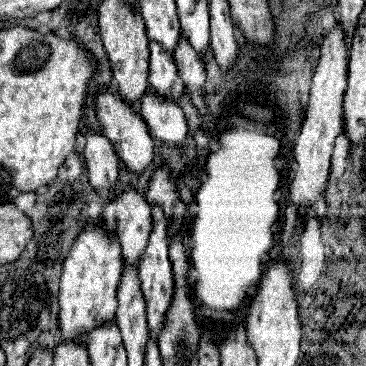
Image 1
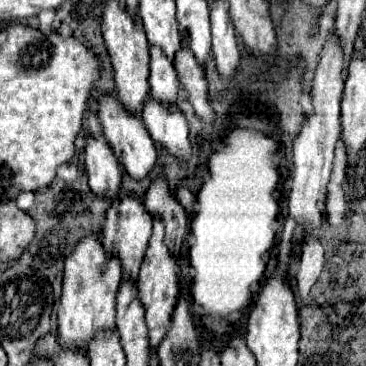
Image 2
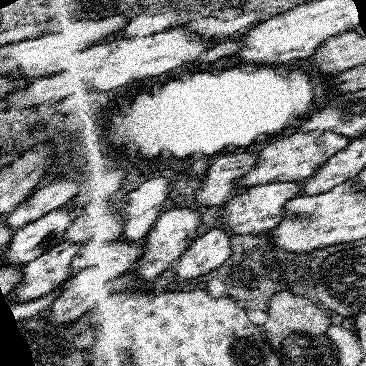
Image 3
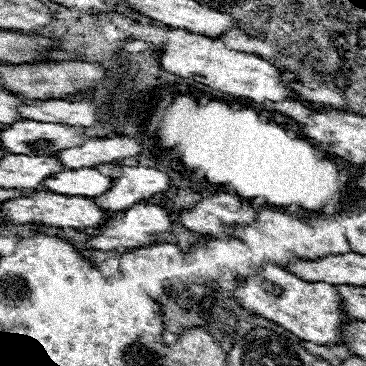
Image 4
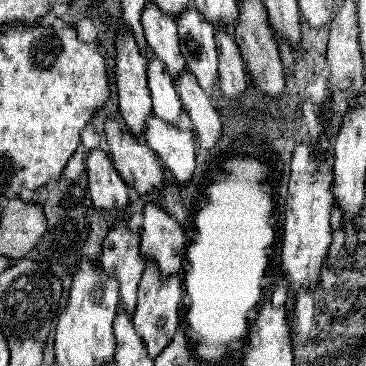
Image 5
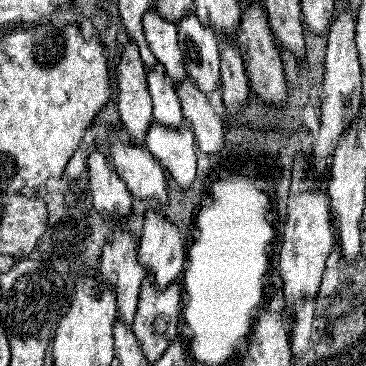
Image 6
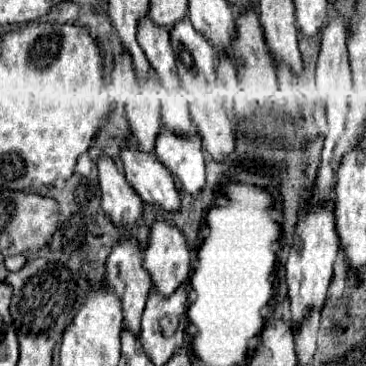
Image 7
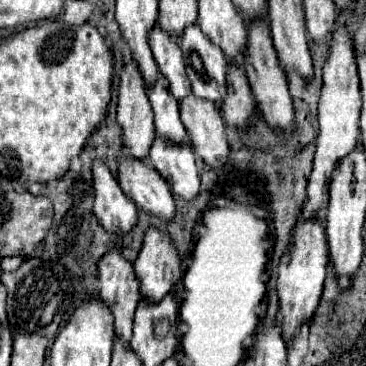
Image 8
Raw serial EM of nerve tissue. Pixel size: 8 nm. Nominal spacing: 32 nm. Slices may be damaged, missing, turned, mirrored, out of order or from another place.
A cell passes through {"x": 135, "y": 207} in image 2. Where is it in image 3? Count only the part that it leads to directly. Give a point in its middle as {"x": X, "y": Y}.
{"x": 258, "y": 208}

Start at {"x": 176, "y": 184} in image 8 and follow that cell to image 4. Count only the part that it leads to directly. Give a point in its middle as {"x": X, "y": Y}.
{"x": 137, "y": 184}

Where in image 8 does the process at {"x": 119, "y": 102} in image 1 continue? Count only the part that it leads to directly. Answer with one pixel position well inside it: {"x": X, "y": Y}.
{"x": 149, "y": 192}

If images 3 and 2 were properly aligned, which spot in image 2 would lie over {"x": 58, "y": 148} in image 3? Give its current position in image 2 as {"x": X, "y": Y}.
{"x": 269, "y": 82}

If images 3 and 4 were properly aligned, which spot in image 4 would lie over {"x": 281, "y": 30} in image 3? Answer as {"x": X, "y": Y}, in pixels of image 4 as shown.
{"x": 342, "y": 124}

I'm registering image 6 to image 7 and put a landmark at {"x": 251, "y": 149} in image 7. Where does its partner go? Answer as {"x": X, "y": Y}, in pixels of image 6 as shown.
{"x": 243, "y": 149}

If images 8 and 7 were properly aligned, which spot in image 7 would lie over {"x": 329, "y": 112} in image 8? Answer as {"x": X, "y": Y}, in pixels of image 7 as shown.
{"x": 337, "y": 108}

